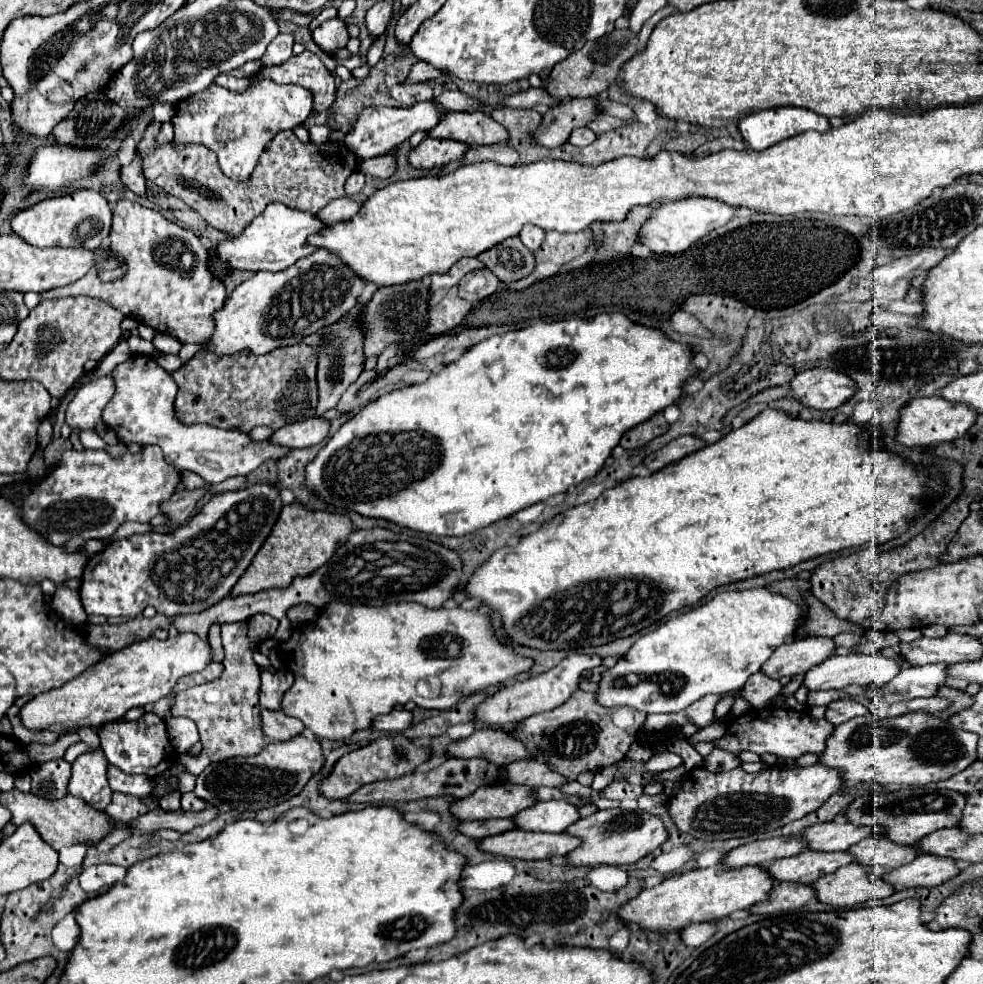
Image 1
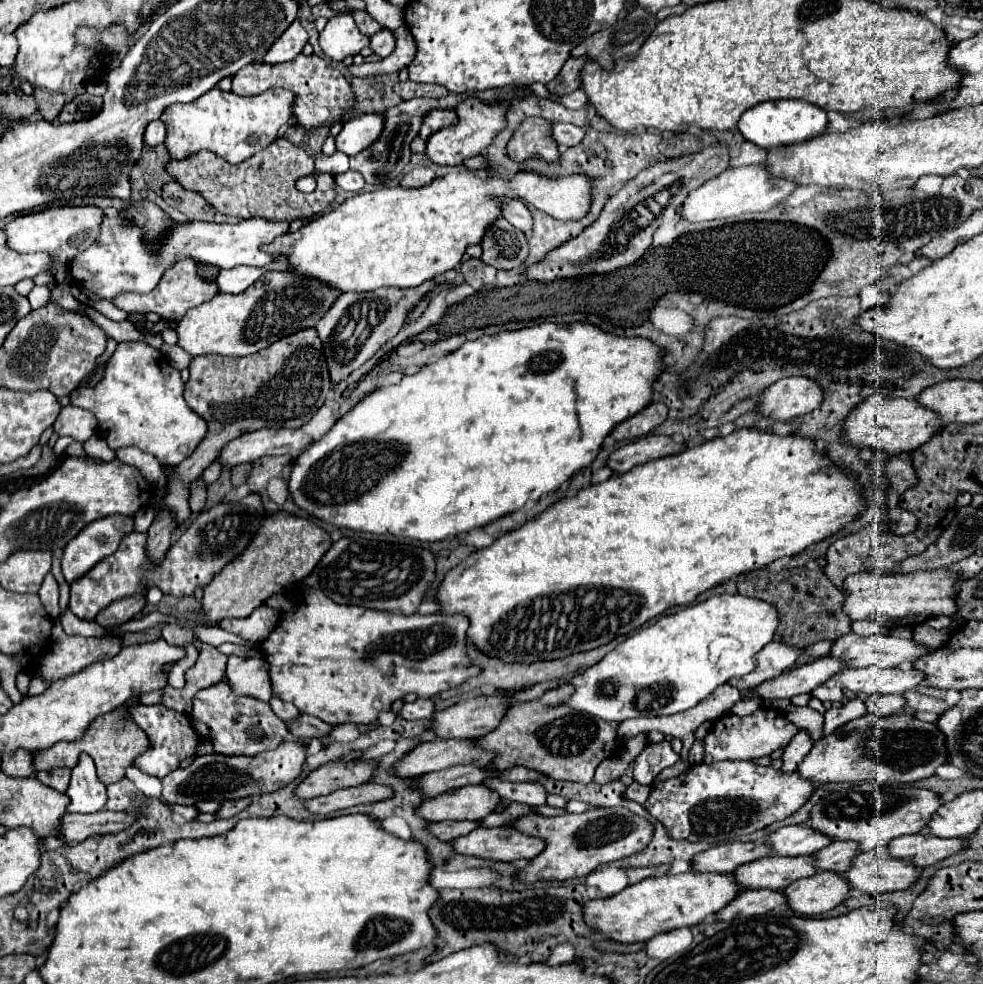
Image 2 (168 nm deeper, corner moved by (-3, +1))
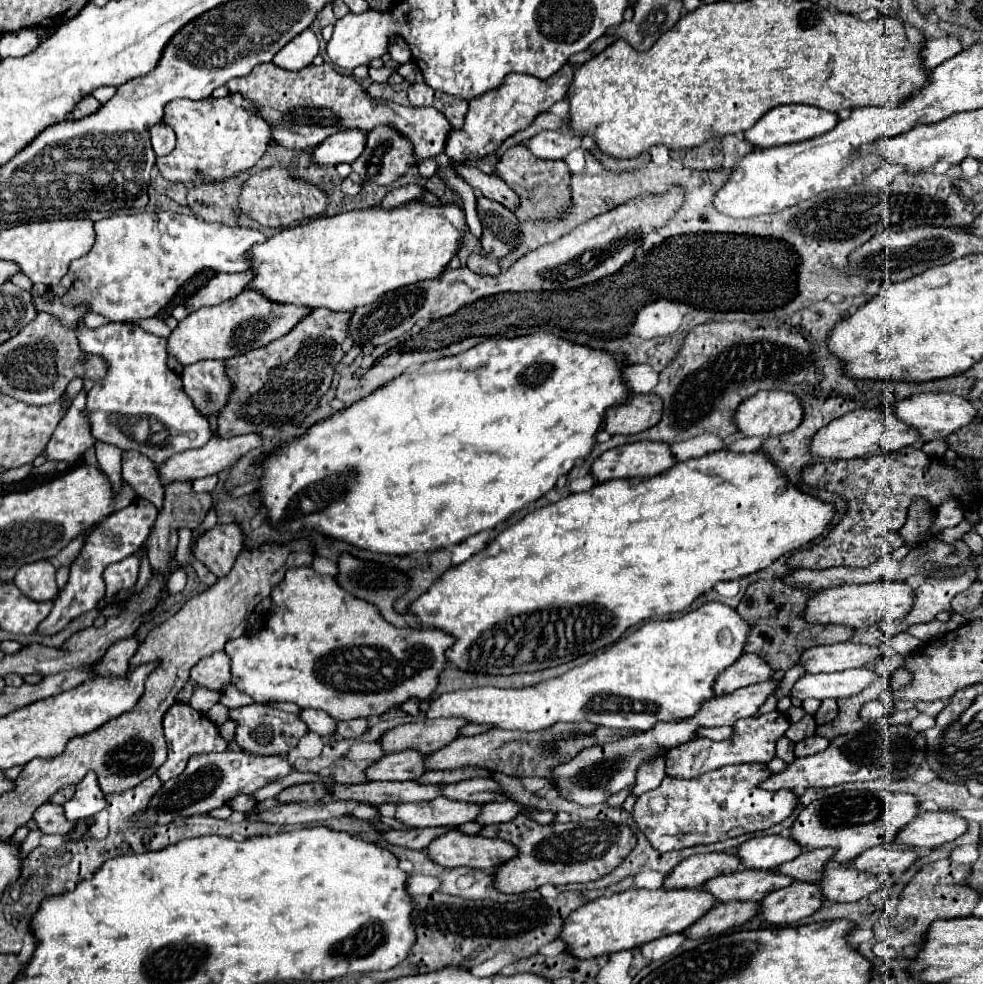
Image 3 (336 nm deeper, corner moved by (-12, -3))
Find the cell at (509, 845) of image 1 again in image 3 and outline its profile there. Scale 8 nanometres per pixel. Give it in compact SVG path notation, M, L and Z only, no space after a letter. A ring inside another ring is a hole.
M449 832L433 840L425 852L431 860L445 868L471 866L481 870L495 870L501 866L501 862L509 862L519 854L517 846L511 842L485 836L469 836L463 832Z

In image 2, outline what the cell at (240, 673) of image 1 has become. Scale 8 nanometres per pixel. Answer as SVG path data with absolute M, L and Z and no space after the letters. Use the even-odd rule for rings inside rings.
M226 680L220 684L214 684L212 688L204 688L194 696L194 710L192 716L200 722L204 722L210 732L212 732L212 744L214 752L220 754L244 754L244 756L254 756L266 750L272 750L284 742L284 736L288 734L288 726L284 720L280 720L270 704L248 698L248 696L238 696L234 694Z

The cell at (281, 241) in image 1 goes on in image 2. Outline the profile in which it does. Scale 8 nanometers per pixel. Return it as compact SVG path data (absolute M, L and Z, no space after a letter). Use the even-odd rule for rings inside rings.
M120 212L116 216L104 216L102 226L100 226L100 238L96 238L96 242L92 246L88 246L88 250L84 250L82 254L78 254L72 262L70 262L70 276L74 282L82 284L84 288L88 288L90 292L94 292L96 296L104 298L104 300L114 300L118 294L122 292L138 292L138 294L148 294L154 290L154 286L160 282L162 274L174 266L174 262L178 262L180 258L192 258L196 262L204 262L204 264L212 264L218 268L234 268L234 266L266 266L272 260L270 254L262 252L260 246L272 242L276 236L288 232L288 222L268 222L264 218L252 218L252 220L240 220L236 224L212 224L212 222L198 222L198 220L188 220L188 222L174 222L168 232L160 238L156 248L150 248L144 238L142 238L142 230L128 218L128 214Z

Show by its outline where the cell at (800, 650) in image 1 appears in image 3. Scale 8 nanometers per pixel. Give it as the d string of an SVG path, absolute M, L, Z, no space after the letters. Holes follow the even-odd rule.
M745 654L741 656L741 662L735 662L729 670L725 670L725 674L721 674L715 686L715 694L733 694L739 688L771 680L773 674L775 668L771 668L767 660L763 660L757 654Z

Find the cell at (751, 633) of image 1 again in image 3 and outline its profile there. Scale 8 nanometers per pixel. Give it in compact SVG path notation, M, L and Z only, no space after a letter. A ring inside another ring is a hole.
M707 602L697 610L685 612L683 616L671 620L651 620L615 642L609 650L591 658L587 664L565 672L559 678L539 682L529 688L473 688L443 694L429 702L427 718L441 716L461 716L475 724L495 724L507 730L543 730L555 722L581 722L589 720L597 726L609 728L639 728L651 730L661 720L691 718L705 702L715 698L713 686L717 678L733 666L745 654L745 642L749 638L751 626L743 620L737 610L723 602Z

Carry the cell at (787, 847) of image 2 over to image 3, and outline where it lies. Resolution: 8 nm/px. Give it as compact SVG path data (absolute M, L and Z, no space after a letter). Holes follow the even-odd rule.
M759 836L739 846L741 864L761 870L775 870L777 866L795 860L799 854L803 854L803 848L793 838L785 836Z

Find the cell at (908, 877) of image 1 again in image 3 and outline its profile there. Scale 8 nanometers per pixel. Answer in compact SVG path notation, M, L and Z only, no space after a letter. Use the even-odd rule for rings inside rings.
M829 862L825 866L825 878L821 880L821 892L829 902L857 902L879 888L893 888L893 878L879 880L879 874L867 874L857 870L853 864Z

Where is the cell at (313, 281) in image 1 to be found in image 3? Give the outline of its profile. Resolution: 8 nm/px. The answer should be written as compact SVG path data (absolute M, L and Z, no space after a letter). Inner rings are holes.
M245 290L239 296L217 304L217 306L203 306L197 312L189 314L179 326L171 332L167 340L167 350L183 364L193 364L201 360L225 360L237 354L247 354L253 348L263 348L277 338L283 338L291 332L297 322L309 316L313 308L297 306L297 304L279 304L265 294L255 290Z

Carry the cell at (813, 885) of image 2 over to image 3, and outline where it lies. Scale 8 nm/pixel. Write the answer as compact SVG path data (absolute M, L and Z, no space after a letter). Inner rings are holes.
M793 882L787 888L773 890L773 894L761 900L761 916L775 926L785 926L815 914L823 902L821 886L813 882Z

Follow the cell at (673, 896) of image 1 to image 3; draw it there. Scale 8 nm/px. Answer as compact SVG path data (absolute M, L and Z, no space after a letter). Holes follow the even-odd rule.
M631 888L625 892L617 892L611 898L601 896L577 908L571 918L565 920L561 940L569 944L569 954L581 960L621 950L633 950L661 936L683 932L685 928L693 926L701 916L705 916L715 906L715 902L717 900L713 898L713 894L703 888Z

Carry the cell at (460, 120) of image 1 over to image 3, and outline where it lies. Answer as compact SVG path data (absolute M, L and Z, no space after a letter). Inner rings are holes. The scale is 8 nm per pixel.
M269 62L255 66L249 76L229 80L227 88L231 92L243 94L245 98L251 98L257 104L263 118L267 118L267 122L271 124L273 140L277 140L285 148L295 150L315 148L339 130L361 128L369 132L375 126L393 124L413 142L415 158L419 162L441 154L445 148L447 134L451 130L449 120L439 110L413 106L407 108L383 98L375 100L359 86L359 82L351 74L343 74L335 70L331 64L311 64L299 72L289 72Z

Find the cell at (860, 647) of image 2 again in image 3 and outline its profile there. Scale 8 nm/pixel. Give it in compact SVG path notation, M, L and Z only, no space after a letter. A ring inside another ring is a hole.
M833 644L833 646L815 646L813 650L807 650L801 658L801 666L805 666L807 672L843 672L851 668L861 668L865 664L875 662L881 658L883 652L879 646L869 644Z

